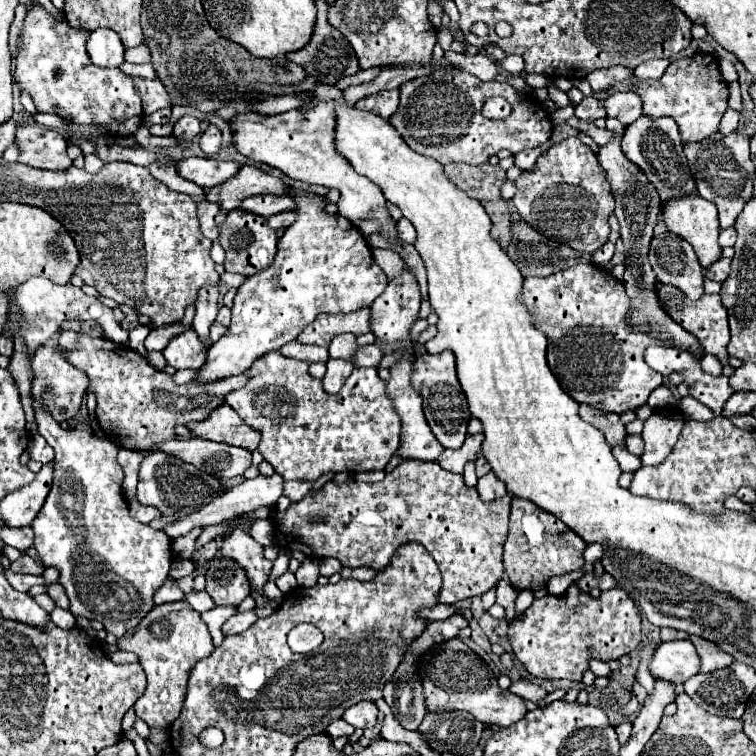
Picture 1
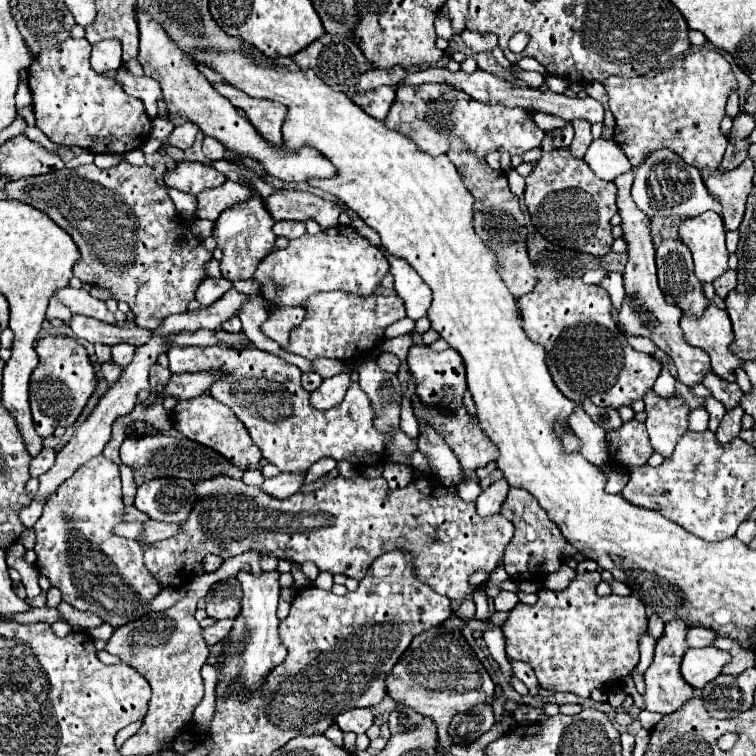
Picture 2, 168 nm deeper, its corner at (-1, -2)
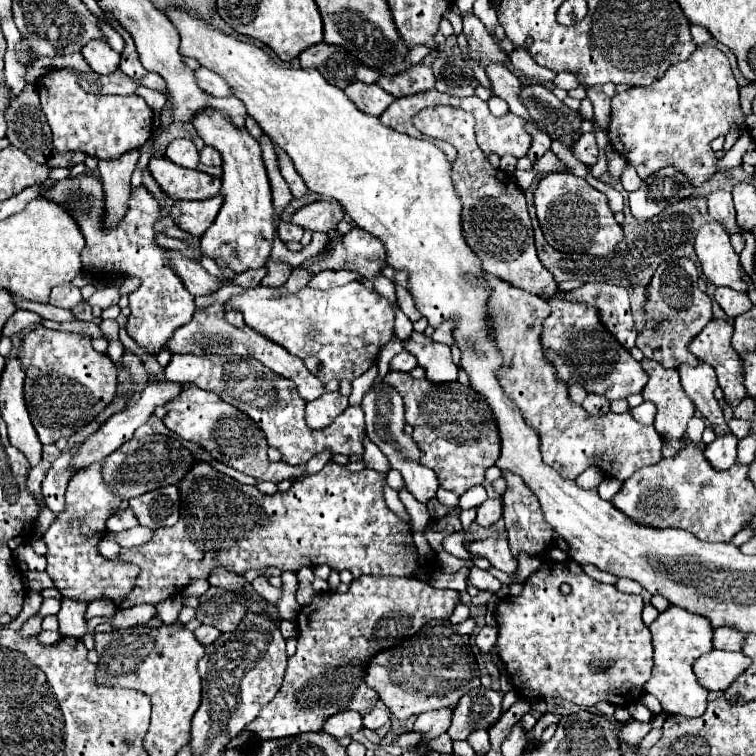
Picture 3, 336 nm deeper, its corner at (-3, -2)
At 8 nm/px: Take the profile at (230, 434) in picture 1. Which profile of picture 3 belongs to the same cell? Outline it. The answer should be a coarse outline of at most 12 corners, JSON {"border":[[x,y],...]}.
{"border":[[193,385],[163,423],[257,481],[297,481],[305,465],[269,461],[265,433]]}

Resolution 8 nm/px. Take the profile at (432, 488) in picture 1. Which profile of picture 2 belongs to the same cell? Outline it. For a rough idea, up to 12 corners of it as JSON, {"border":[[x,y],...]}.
{"border":[[335,477],[283,501],[199,481],[145,565],[163,587],[249,549],[361,581],[413,553],[463,601],[513,537],[439,479]]}

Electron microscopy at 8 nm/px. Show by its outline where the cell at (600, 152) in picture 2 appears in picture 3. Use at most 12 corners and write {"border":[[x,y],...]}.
{"border":[[621,153],[609,159],[609,173],[613,181],[619,181],[623,167],[627,165]]}

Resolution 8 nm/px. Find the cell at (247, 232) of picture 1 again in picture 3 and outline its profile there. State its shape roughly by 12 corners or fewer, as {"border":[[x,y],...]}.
{"border":[[227,115],[193,127],[223,157],[223,205],[201,253],[233,273],[273,247],[259,141]]}

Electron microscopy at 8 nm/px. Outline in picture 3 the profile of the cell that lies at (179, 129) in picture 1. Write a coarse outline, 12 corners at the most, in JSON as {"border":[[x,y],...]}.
{"border":[[175,139],[165,151],[173,163],[197,169],[199,151],[189,139]]}

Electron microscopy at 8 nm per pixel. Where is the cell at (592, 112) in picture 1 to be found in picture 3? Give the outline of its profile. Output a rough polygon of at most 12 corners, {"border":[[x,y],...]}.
{"border":[[583,133],[573,155],[585,165],[597,163],[597,141],[593,133]]}

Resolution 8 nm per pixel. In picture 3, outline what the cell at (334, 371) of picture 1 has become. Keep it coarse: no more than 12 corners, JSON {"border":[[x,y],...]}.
{"border":[[339,391],[325,393],[305,407],[309,429],[325,429],[349,407]]}

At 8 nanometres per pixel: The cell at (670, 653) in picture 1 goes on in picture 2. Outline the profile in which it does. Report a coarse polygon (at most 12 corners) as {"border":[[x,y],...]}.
{"border":[[715,647],[689,649],[681,675],[693,689],[721,673],[731,657]]}

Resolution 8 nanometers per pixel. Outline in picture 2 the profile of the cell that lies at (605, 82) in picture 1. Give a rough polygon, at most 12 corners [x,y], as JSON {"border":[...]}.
{"border":[[719,51],[601,83],[631,165],[719,167],[737,87]]}

